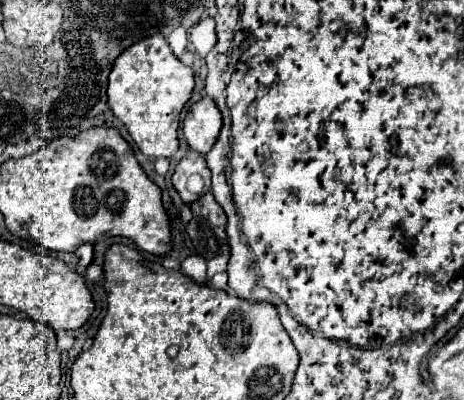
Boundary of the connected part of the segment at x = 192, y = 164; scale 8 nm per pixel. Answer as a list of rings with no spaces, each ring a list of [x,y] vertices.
[[[189,149],[187,155],[179,161],[179,165],[175,167],[173,177],[171,177],[173,187],[179,191],[181,199],[183,199],[187,205],[189,205],[193,199],[197,199],[197,195],[189,193],[187,187],[185,187],[187,177],[189,177],[191,173],[199,173],[199,175],[203,177],[203,181],[205,181],[205,189],[209,189],[209,185],[211,185],[211,171],[209,171],[209,167],[207,167],[205,157],[199,155],[197,151],[193,151],[193,149]]]

